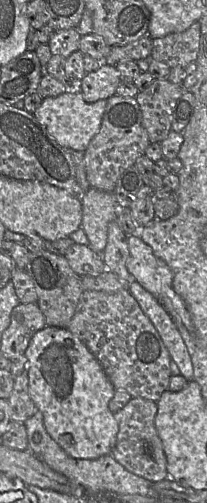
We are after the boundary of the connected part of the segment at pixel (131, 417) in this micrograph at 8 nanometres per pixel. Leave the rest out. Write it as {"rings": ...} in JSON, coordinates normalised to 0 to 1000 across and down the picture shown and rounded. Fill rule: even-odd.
{"rings":[[[638,789],[551,829],[570,843],[570,861],[536,897],[609,934],[729,958],[773,958],[812,950],[807,915],[783,877],[749,849],[758,799]]]}

